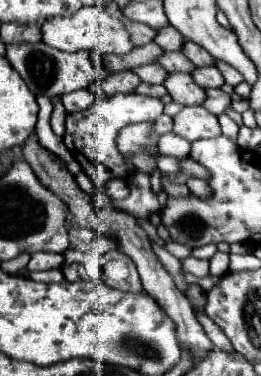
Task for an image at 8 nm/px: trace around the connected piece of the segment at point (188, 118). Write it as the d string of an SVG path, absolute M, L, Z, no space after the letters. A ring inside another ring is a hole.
M201 105L197 107L183 107L175 115L175 127L173 131L187 141L197 141L197 139L211 139L221 135L219 121L213 113L205 111Z

